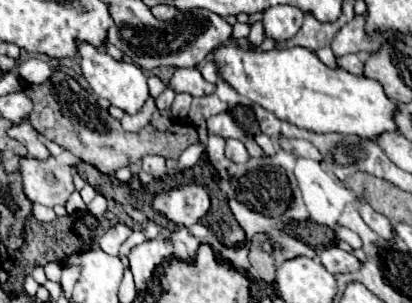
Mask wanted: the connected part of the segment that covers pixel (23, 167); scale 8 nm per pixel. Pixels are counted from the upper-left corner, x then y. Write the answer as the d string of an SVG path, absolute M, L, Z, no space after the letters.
M22 155L18 173L22 177L24 193L32 203L42 203L46 207L64 205L68 195L74 191L72 167L58 165L54 155L48 159Z

